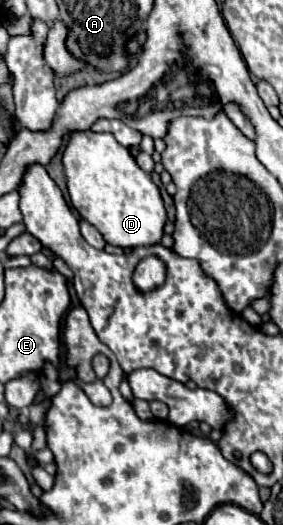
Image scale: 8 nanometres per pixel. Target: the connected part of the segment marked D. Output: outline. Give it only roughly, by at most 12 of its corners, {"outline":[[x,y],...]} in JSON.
{"outline":[[71,131],[73,207],[123,249],[159,243],[159,189],[111,133]]}

